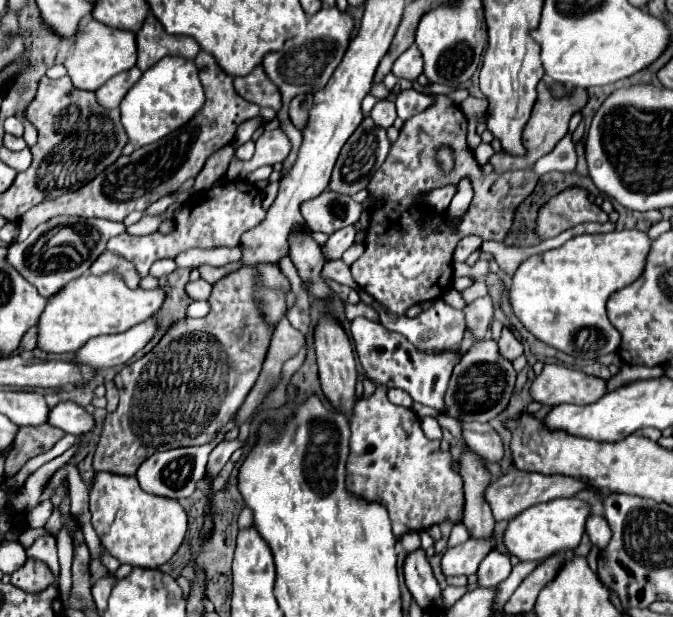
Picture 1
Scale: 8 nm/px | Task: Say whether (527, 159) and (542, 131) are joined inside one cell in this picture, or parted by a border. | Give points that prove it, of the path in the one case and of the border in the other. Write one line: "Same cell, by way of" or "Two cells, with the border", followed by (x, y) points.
Same cell, by way of (531, 145)

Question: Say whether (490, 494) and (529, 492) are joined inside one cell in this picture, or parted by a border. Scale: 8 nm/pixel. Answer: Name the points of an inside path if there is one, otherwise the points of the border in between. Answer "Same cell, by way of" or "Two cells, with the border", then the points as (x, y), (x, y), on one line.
Same cell, by way of (528, 495)

